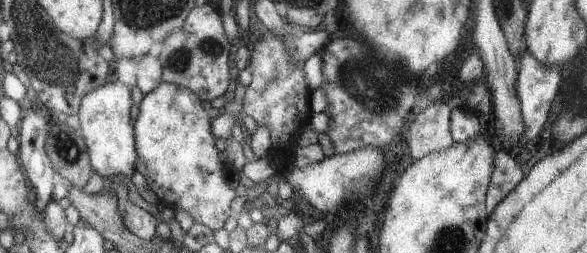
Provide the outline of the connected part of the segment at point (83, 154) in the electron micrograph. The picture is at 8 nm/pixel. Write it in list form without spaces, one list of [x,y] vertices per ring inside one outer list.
[[[54,120],[45,141],[54,171],[65,183],[82,190],[91,178],[93,170],[80,129],[74,130],[64,121]]]

